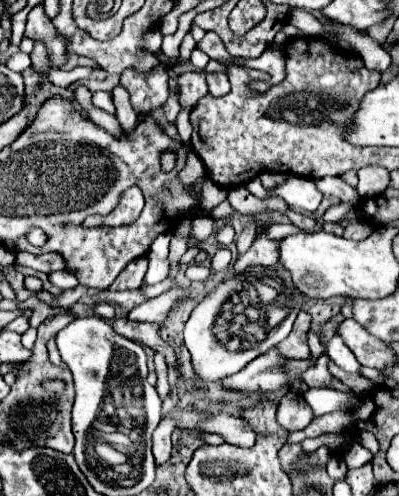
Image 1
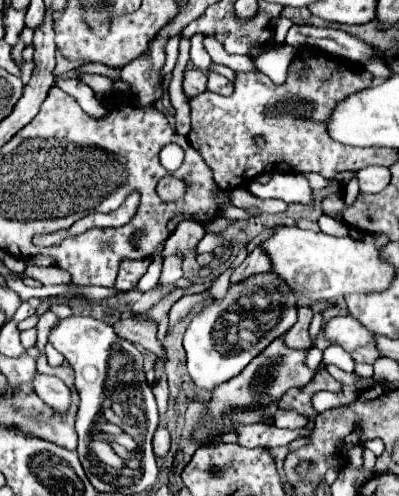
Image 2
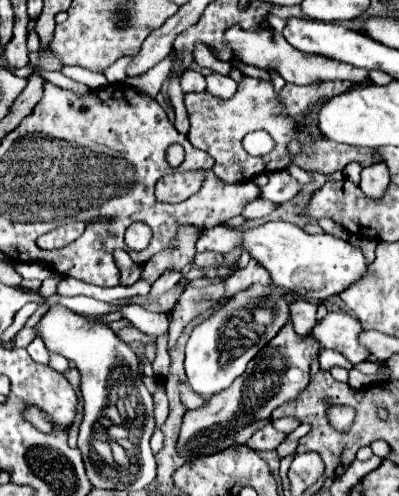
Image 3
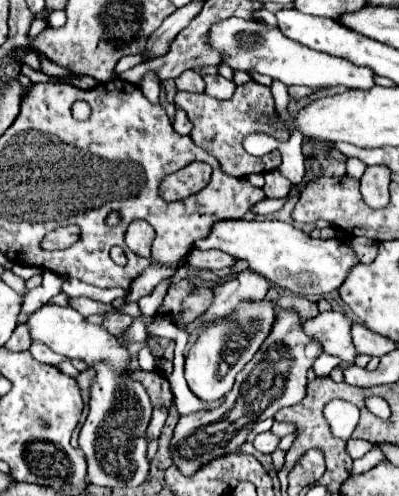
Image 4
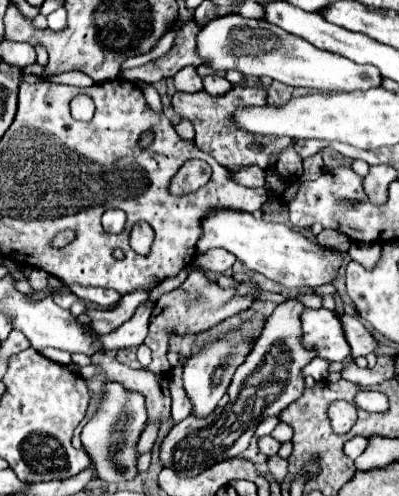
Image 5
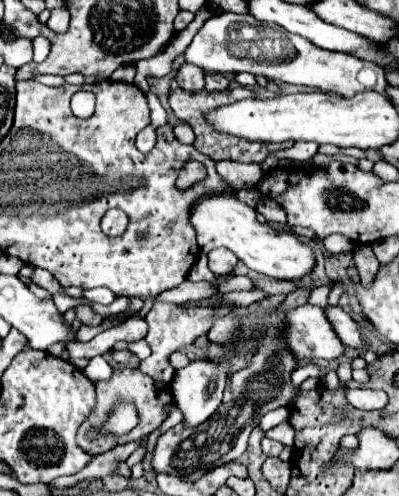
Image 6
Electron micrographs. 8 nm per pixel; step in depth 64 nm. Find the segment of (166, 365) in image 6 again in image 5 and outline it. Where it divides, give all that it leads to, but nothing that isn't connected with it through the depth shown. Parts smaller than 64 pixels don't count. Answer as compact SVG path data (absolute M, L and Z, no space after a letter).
M194 268L190 272L190 276L180 284L180 288L160 296L160 300L158 300L156 308L162 308L162 312L152 314L150 332L146 336L146 346L152 350L152 364L148 366L148 370L168 376L170 364L166 360L166 352L168 352L168 340L170 340L168 332L170 330L176 330L178 336L194 336L198 332L204 332L212 326L216 326L218 322L250 308L260 292L262 290L252 282L240 282L236 288L220 288L216 282L210 282L202 270Z

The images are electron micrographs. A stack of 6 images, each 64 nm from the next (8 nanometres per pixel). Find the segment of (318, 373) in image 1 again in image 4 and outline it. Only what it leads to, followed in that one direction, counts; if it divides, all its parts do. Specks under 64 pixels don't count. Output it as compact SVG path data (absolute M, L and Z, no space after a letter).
M280 310L280 316L272 328L272 336L264 340L260 352L256 352L256 356L246 364L244 372L236 376L234 388L224 396L224 402L212 410L180 416L170 444L174 466L178 466L182 474L190 476L200 470L204 462L240 450L256 422L272 418L280 408L292 406L304 398L306 372L320 352L320 344L310 340L300 328L298 314L292 310Z

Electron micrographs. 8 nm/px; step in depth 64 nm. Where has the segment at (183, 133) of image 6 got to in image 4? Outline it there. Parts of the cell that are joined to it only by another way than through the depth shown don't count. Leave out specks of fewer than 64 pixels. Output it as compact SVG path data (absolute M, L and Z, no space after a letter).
M176 108L176 116L174 116L174 130L178 134L190 134L192 130L192 122L188 120L186 112L182 108Z

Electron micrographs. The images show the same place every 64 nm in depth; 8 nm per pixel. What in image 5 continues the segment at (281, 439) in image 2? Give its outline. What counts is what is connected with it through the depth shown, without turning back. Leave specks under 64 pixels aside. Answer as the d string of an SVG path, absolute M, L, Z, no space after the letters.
M262 436L262 438L258 438L258 448L266 456L274 456L278 452L278 448L280 448L280 442L274 440L272 436Z

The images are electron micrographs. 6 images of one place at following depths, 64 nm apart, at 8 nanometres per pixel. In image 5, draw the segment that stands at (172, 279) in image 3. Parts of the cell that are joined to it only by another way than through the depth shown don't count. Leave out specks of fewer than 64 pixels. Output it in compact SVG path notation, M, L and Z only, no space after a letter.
M146 300L142 302L134 316L120 326L116 332L110 332L106 336L100 336L100 342L104 344L104 350L118 350L118 348L132 348L140 346L148 334L148 324L150 324L150 314L156 306L156 300Z

